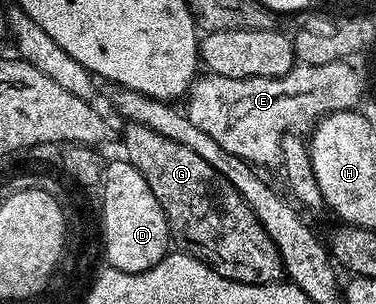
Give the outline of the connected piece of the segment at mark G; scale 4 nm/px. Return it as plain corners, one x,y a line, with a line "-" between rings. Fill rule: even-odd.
128,122
124,128
124,156
149,183
150,191
165,211
168,234
174,244
176,241
176,246
182,252
190,254
195,260
205,262
222,278
233,282
270,285
276,284
284,276
282,259
273,239
269,237
260,220
253,214
252,208
245,203
244,197
233,187
229,179
221,175
201,155
194,154
189,147
174,143
173,139
166,139
147,125

